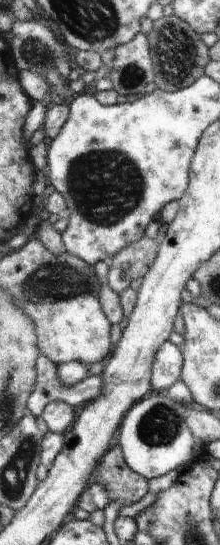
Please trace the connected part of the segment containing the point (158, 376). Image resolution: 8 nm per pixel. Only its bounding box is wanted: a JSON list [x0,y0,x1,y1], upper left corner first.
[152,343,184,394]

